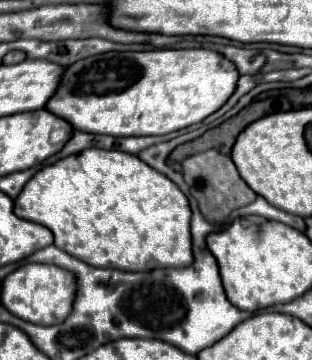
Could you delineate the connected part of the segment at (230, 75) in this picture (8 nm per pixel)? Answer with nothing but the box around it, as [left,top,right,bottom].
[46,50,238,136]

